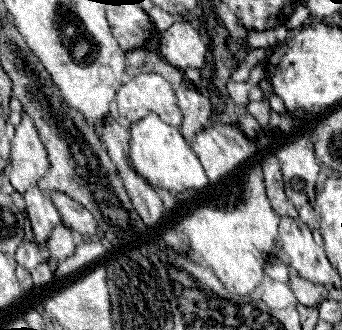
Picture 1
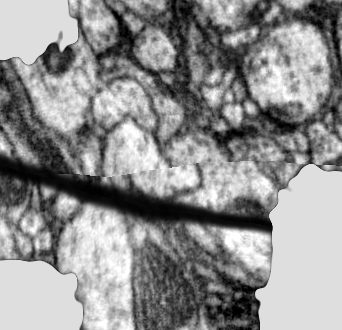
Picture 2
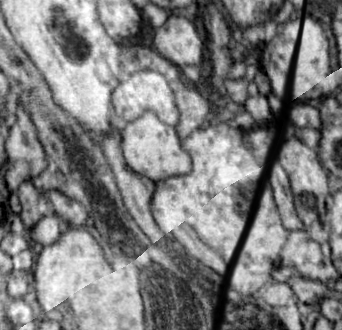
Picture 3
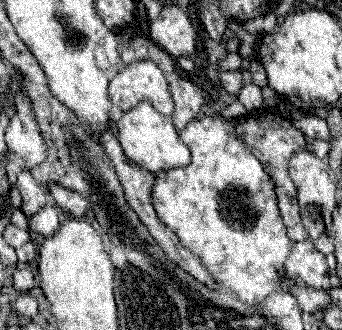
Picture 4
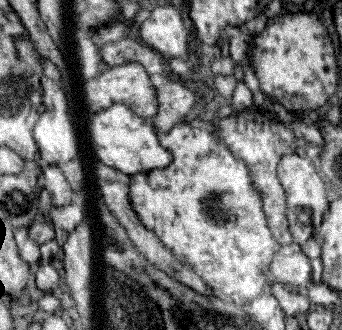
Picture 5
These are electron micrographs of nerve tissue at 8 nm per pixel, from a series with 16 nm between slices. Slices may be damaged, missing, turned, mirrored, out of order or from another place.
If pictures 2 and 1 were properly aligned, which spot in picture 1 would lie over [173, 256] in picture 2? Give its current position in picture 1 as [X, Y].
[144, 261]

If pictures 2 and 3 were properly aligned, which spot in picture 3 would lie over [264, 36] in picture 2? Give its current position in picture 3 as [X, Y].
[280, 32]

